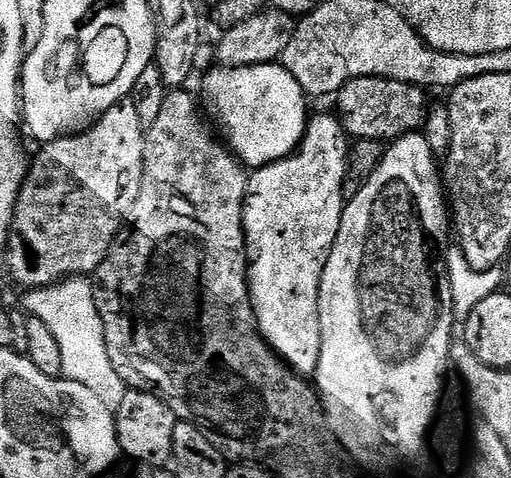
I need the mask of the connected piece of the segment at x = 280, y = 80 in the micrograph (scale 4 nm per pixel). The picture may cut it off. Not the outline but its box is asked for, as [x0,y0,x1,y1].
[200,62,310,168]

